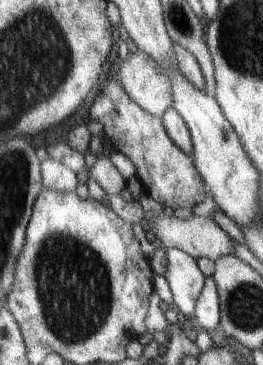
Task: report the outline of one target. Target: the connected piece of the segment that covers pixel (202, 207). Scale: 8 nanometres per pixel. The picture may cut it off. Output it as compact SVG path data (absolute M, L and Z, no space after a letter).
M209 191L206 200L193 208L192 215L187 218L178 218L177 216L167 216L160 213L153 218L157 237L162 241L163 247L179 248L185 253L191 254L196 260L199 258L207 258L217 261L223 256L233 256L236 253L236 242L231 238L231 235L218 225L213 219L214 213L220 210L212 193Z

